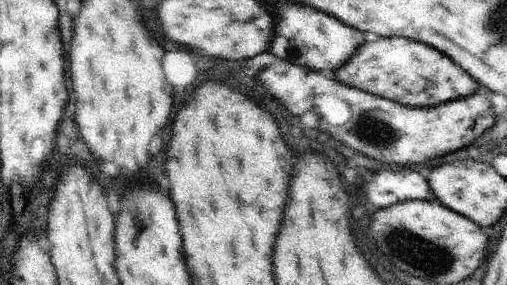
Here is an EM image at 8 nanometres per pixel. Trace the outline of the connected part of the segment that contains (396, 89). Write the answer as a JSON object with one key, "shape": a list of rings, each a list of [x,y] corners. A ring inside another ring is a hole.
{"shape":[[[369,36],[359,50],[347,60],[333,78],[363,92],[399,102],[409,108],[427,109],[445,102],[467,98],[477,92],[479,84],[461,66],[445,54],[421,42],[404,37]]]}

